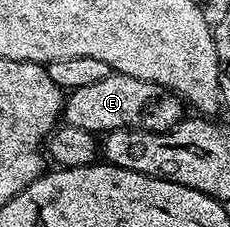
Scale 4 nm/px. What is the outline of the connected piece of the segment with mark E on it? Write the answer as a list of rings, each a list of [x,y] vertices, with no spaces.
[[[112,73],[109,77],[105,77],[105,81],[97,81],[93,85],[85,85],[85,89],[70,92],[63,104],[61,119],[68,127],[76,127],[77,129],[85,129],[96,133],[106,133],[117,129],[125,129],[126,127],[130,131],[165,132],[170,127],[175,127],[179,124],[179,120],[184,118],[184,115],[185,104],[182,98],[176,95],[174,91],[165,89],[161,85],[153,85],[149,81],[141,81],[137,77]]]

